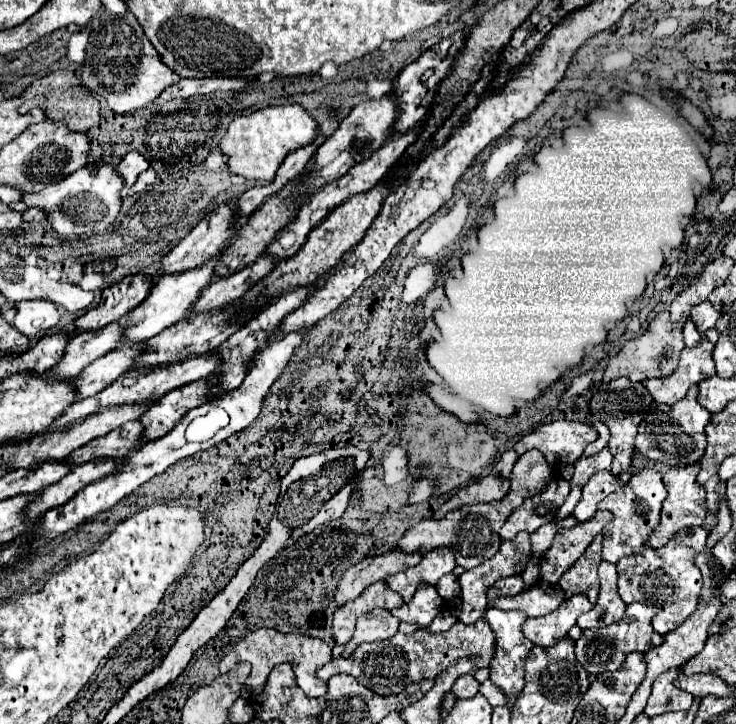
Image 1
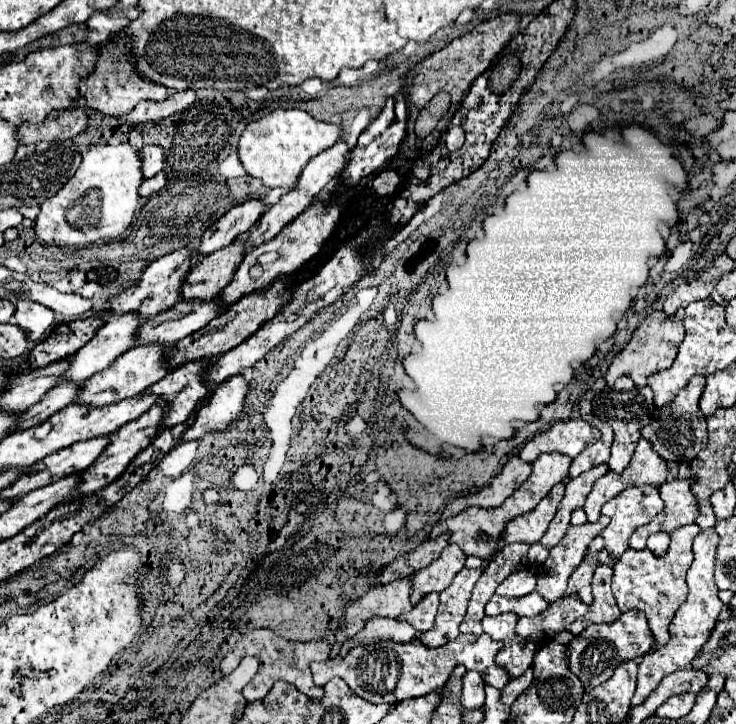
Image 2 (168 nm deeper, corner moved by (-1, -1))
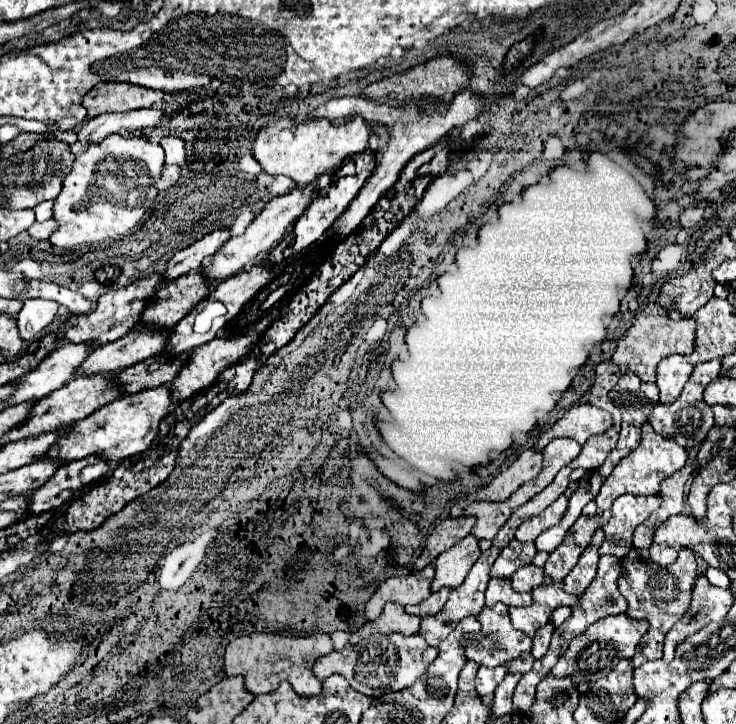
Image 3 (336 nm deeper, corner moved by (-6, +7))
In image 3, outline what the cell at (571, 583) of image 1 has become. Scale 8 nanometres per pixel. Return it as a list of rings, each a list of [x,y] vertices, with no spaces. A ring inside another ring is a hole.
[[[597,528],[597,532],[591,538],[591,544],[585,548],[585,552],[581,554],[575,568],[563,580],[563,588],[567,588],[567,592],[583,594],[587,590],[587,586],[591,584],[591,580],[595,578],[595,572],[597,572],[597,560],[599,560],[597,550],[599,550],[603,538],[605,538],[603,530]]]

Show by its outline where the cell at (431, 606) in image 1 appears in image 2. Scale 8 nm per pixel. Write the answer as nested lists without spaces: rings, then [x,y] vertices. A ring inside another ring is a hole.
[[[430,594],[430,596],[424,596],[408,614],[400,618],[410,622],[418,632],[426,632],[434,626],[436,608],[438,608],[438,594]]]

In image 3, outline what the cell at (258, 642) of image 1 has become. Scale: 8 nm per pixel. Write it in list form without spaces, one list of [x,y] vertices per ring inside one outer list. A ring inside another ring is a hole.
[[[253,632],[249,636],[235,638],[225,652],[225,674],[243,676],[245,690],[253,696],[267,694],[279,686],[281,680],[291,682],[299,696],[315,696],[321,692],[321,682],[313,676],[313,664],[317,658],[333,652],[333,642],[327,634],[313,634],[307,638],[293,638],[281,634],[261,634]]]

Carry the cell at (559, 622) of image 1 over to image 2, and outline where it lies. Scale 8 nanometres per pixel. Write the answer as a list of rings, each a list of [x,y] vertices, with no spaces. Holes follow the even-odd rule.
[[[562,596],[560,600],[552,602],[548,610],[532,618],[520,618],[516,624],[518,636],[532,640],[534,644],[542,646],[548,644],[556,632],[564,630],[568,624],[578,620],[588,612],[588,606],[578,600],[578,596]]]

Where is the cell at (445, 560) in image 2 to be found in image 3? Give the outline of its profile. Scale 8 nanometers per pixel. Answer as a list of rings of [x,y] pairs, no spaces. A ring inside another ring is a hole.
[[[473,534],[463,538],[461,542],[457,542],[453,548],[443,552],[441,556],[437,556],[437,560],[435,560],[437,574],[431,584],[431,590],[435,592],[445,586],[457,588],[459,584],[463,584],[467,572],[471,570],[471,566],[477,562],[479,556],[481,556],[479,540]]]

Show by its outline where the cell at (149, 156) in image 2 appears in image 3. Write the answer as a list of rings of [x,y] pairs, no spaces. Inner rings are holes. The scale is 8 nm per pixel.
[[[167,136],[167,138],[161,140],[161,146],[165,146],[165,164],[177,164],[177,166],[183,166],[183,164],[187,162],[185,140],[183,140],[183,138]]]

